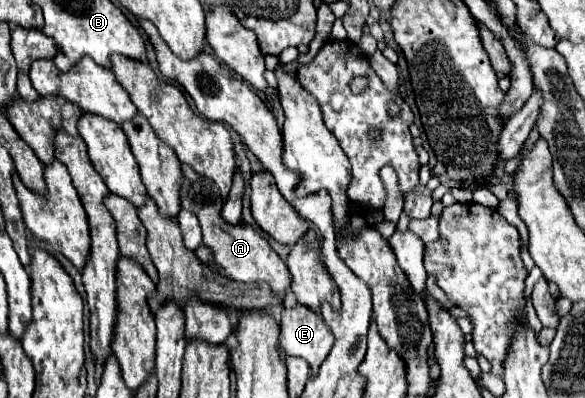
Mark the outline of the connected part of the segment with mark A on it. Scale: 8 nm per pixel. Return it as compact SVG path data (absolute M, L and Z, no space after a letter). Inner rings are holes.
M182 166L184 172L184 182L182 182L182 208L190 210L198 216L200 228L204 234L204 244L214 252L218 268L224 270L224 274L234 280L234 282L266 282L272 292L278 298L284 298L292 286L292 276L286 268L286 264L280 260L280 256L272 250L272 246L262 238L258 232L254 232L252 226L248 224L238 224L230 226L222 220L220 210L222 210L222 198L214 182L208 178L202 178L188 166Z

